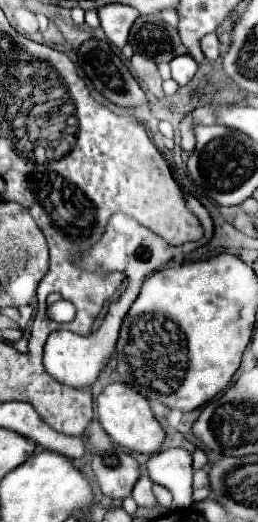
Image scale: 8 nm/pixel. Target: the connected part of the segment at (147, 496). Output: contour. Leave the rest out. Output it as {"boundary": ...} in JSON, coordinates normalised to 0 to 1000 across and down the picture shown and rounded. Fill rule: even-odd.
{"boundary":[[[550,908],[512,939],[512,954],[527,958],[535,969],[597,969],[597,943],[589,943],[589,920],[574,908]]]}

